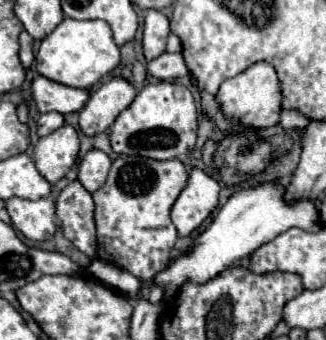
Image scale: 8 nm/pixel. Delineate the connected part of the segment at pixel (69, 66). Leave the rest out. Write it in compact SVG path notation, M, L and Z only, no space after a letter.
M65 18L49 36L45 36L39 44L35 66L37 72L53 82L89 90L103 76L111 74L119 64L119 48L113 42L113 32L103 20L73 20Z

